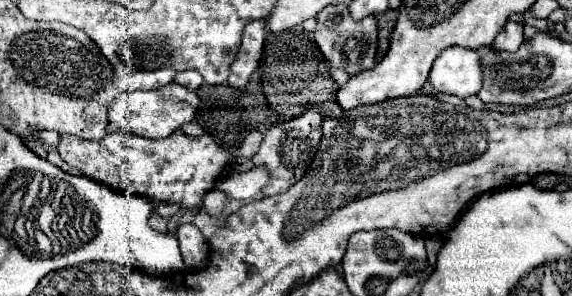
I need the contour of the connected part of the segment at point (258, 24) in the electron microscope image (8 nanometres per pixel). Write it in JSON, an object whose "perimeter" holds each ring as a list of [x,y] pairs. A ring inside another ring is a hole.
{"perimeter":[[[264,19],[252,21],[252,23],[246,25],[244,35],[242,35],[240,51],[238,51],[238,55],[236,55],[236,59],[234,59],[232,67],[230,67],[230,77],[228,77],[230,87],[234,87],[234,89],[244,89],[246,87],[250,75],[258,67],[264,37],[266,37]]]}

